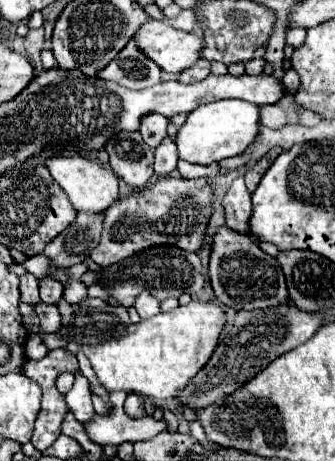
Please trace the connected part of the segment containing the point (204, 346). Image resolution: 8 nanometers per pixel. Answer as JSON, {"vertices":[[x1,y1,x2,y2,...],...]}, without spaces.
{"vertices":[[61,297,57,307,63,317,59,335,67,339,67,351,73,355,83,351,109,393,133,391,153,399,171,399,179,395,197,371,207,365,227,323,223,307,209,301,191,301,169,313,143,319,137,325,129,321,125,307,111,307,103,299,87,297,71,305]]}

